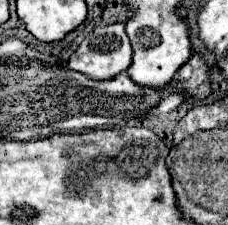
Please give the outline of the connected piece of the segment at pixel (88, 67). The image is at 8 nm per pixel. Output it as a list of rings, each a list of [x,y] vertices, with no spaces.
[[[118,22],[118,24],[94,28],[94,34],[90,34],[90,38],[86,38],[70,56],[68,68],[86,74],[88,78],[94,80],[106,80],[106,78],[116,78],[120,72],[124,72],[130,66],[130,60],[132,60],[132,46],[124,32],[124,24]]]

